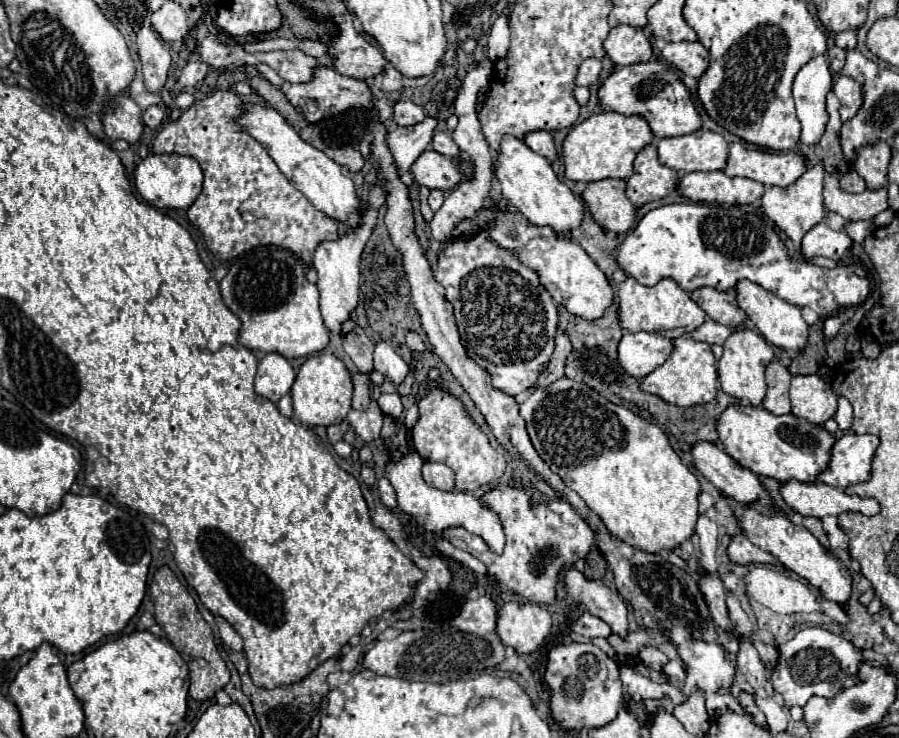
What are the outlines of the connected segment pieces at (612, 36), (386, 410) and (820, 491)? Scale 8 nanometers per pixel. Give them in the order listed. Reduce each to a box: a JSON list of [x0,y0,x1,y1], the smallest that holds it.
[[603,24,653,66],[377,392,403,422],[779,480,879,516]]

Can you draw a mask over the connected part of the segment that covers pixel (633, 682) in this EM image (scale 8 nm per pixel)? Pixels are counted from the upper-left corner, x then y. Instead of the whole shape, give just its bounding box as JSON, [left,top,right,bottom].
[621,666,685,704]

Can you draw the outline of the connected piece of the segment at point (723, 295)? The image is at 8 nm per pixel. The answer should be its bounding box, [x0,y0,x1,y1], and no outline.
[689,286,745,330]

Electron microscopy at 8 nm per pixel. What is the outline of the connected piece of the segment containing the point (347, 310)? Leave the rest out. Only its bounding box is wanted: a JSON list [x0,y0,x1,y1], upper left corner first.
[313,184,385,334]

